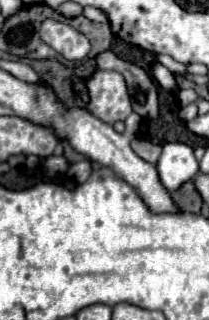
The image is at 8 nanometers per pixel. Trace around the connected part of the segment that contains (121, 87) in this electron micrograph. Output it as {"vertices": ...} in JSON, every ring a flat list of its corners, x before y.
{"vertices":[[95,71,87,79,89,89,89,103,83,103,75,97,75,105,91,109,101,121,107,121,113,125,115,121,125,121,125,117,131,113,129,109,129,97,127,97,127,85,123,81,123,75,117,71]]}

